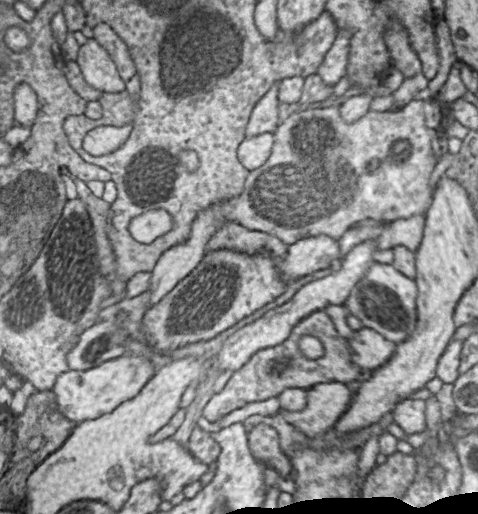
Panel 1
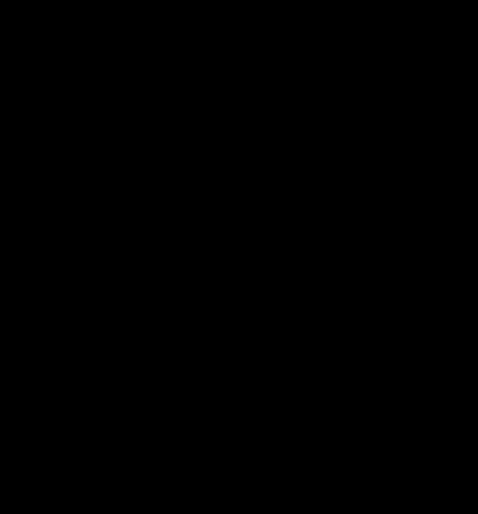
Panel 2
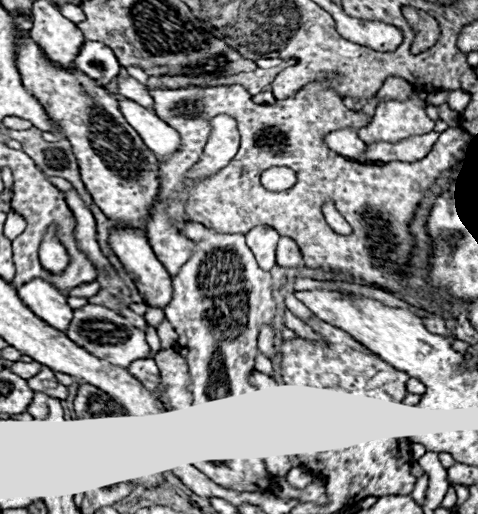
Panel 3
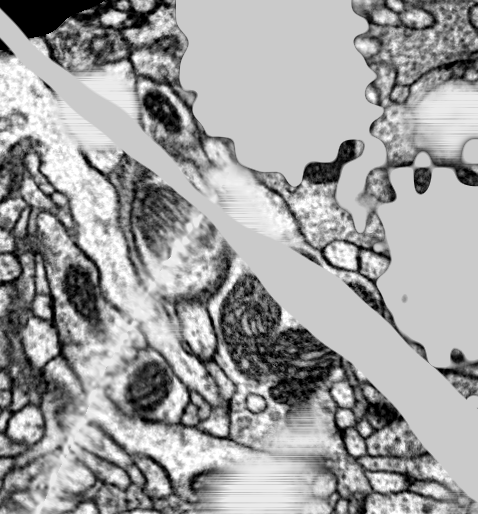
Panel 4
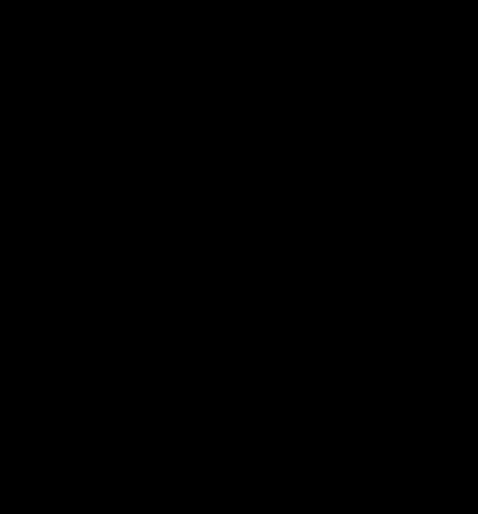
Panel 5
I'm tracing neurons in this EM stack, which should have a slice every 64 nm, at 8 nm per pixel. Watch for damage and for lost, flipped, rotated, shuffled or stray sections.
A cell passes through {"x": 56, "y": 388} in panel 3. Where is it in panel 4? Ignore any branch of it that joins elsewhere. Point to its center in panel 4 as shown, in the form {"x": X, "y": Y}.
{"x": 114, "y": 475}

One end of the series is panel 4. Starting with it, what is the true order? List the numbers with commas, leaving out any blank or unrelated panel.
4, 1, 3

